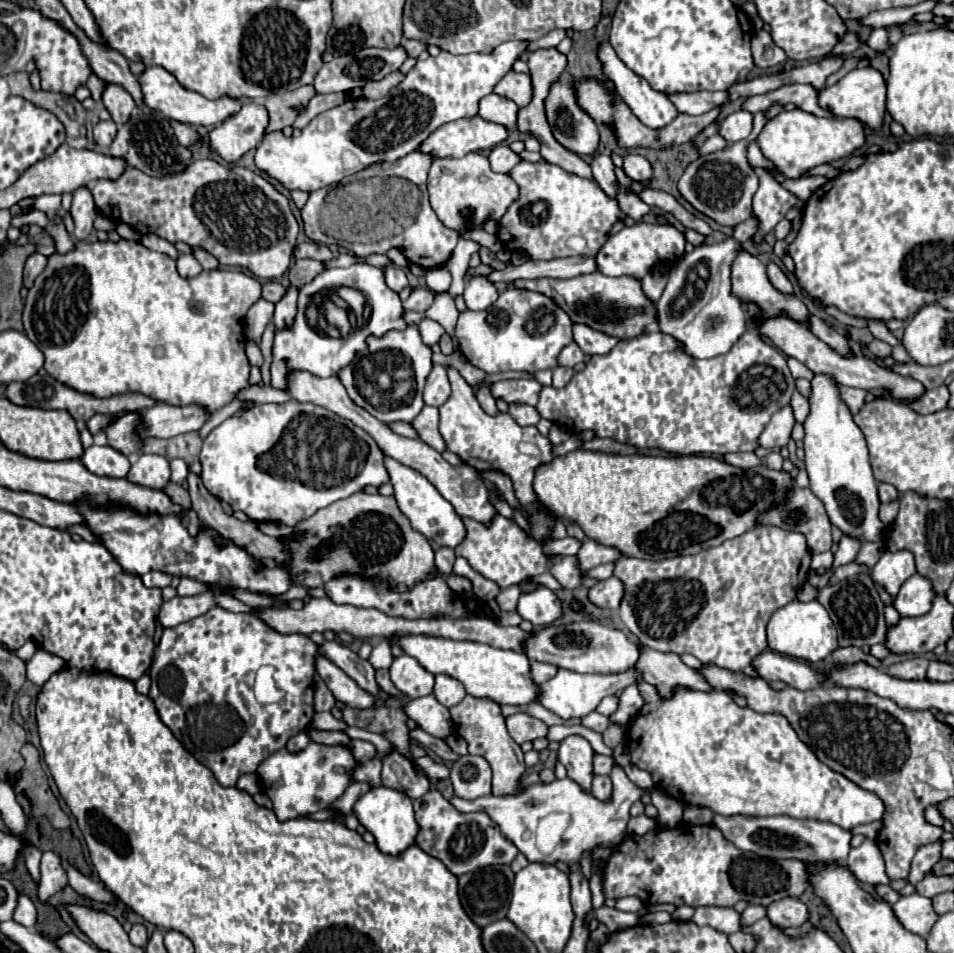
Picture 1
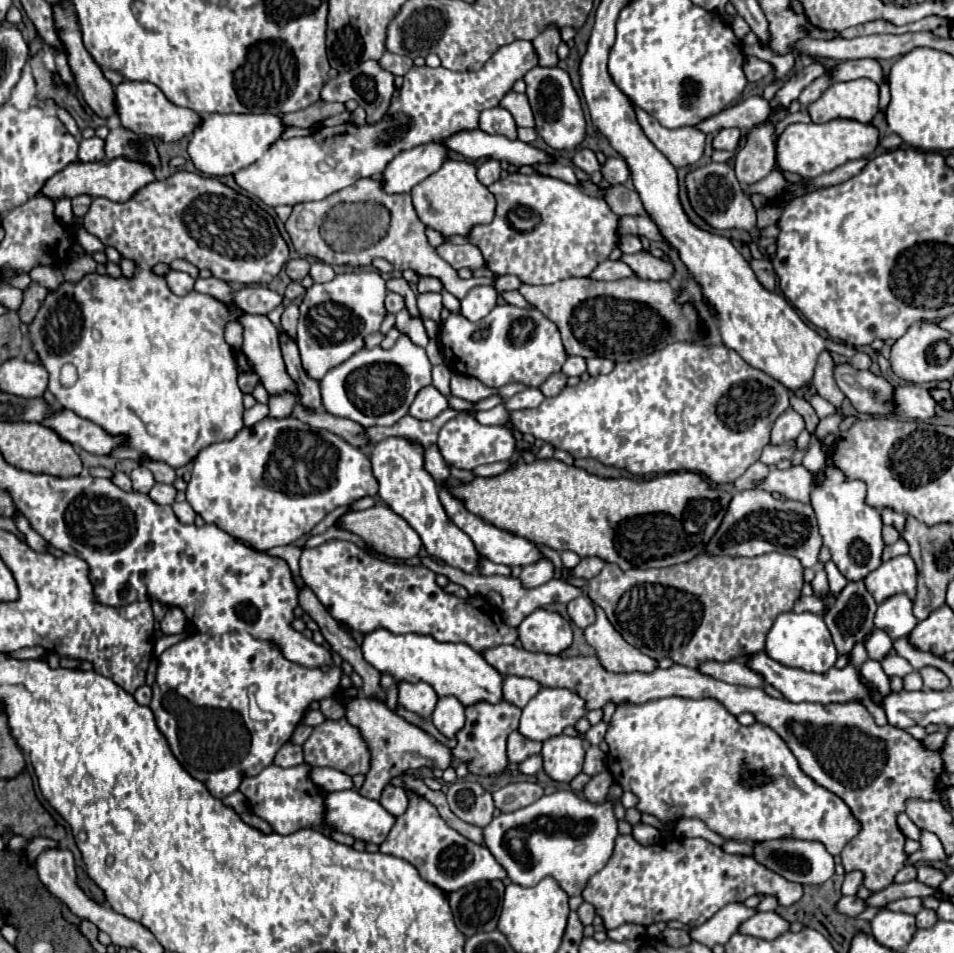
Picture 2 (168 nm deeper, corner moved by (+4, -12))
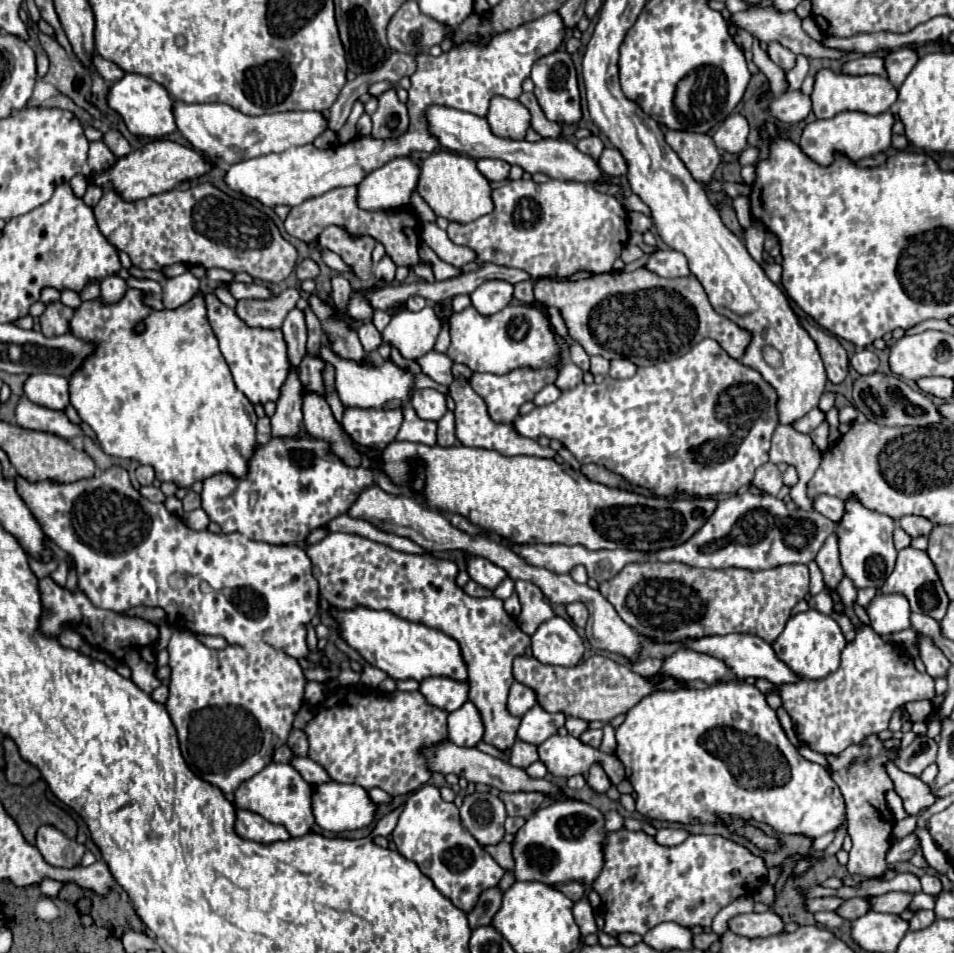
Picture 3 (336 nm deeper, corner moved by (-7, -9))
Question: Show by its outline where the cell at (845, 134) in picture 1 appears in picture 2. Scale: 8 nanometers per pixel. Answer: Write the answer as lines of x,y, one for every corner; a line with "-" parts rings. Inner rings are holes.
833,119
823,125
817,123
793,123
777,139
777,163
789,173
797,173
803,179
813,179
831,169
859,159
869,157
879,143
879,131
871,123
859,123
853,119

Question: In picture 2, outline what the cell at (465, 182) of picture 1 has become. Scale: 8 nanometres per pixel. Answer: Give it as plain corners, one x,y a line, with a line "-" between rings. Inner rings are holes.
447,159
439,171
431,173
427,179
423,179
419,185
411,189
411,199
415,205
415,211
419,219
439,231
441,235
467,235
471,227
491,223
495,215
495,197
489,193
489,189
479,183
475,175
475,165
463,159

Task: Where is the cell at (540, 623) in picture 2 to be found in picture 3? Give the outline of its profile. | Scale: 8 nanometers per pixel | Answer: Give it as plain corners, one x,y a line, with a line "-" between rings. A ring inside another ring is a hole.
552,616
532,634
532,654
542,664
576,666
582,660
584,644
568,620

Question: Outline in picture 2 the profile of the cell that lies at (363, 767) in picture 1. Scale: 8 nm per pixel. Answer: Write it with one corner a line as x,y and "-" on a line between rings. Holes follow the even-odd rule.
311,769
311,781
315,781
315,785
319,785
325,793
353,789
353,779
337,769

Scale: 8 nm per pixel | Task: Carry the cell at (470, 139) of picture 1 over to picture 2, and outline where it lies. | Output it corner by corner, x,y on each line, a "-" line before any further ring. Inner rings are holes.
431,143
431,145
419,145
415,149
409,149
407,153
399,153
393,161
387,163
387,169
381,173
381,185
385,193
409,193
419,181
435,173
443,161
447,159
449,149
443,143

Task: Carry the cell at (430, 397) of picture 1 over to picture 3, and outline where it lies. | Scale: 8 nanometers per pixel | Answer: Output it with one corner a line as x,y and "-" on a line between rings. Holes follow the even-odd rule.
422,388
416,390
412,396
412,408
422,420
434,420
438,422
446,412
446,396
434,388

